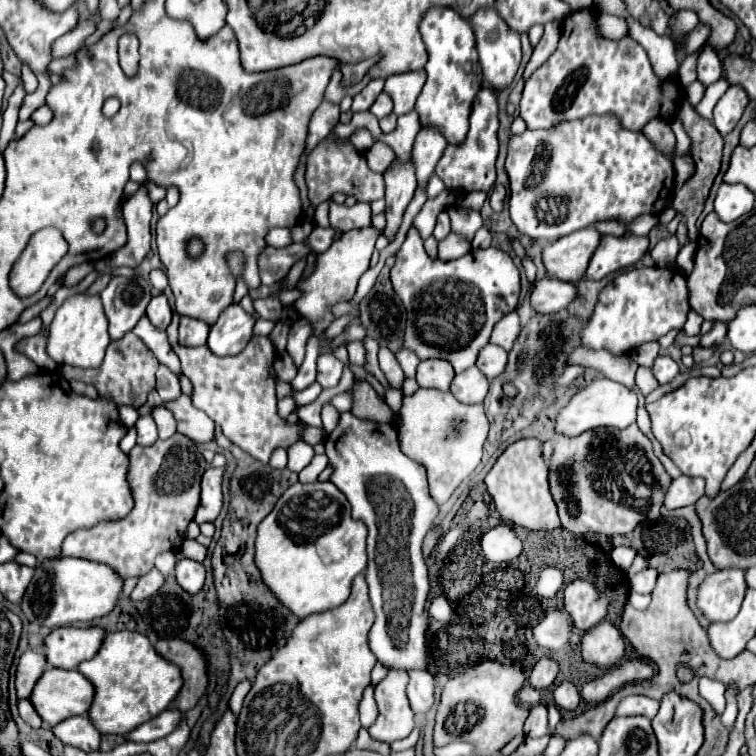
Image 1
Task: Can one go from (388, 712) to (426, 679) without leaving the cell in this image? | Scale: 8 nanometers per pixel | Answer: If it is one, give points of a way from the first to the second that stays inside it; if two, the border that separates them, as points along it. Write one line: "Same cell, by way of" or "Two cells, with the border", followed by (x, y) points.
Two cells, with the border (406, 671), (409, 677), (406, 689), (407, 698), (409, 699), (409, 704), (413, 709), (414, 715), (418, 717)

